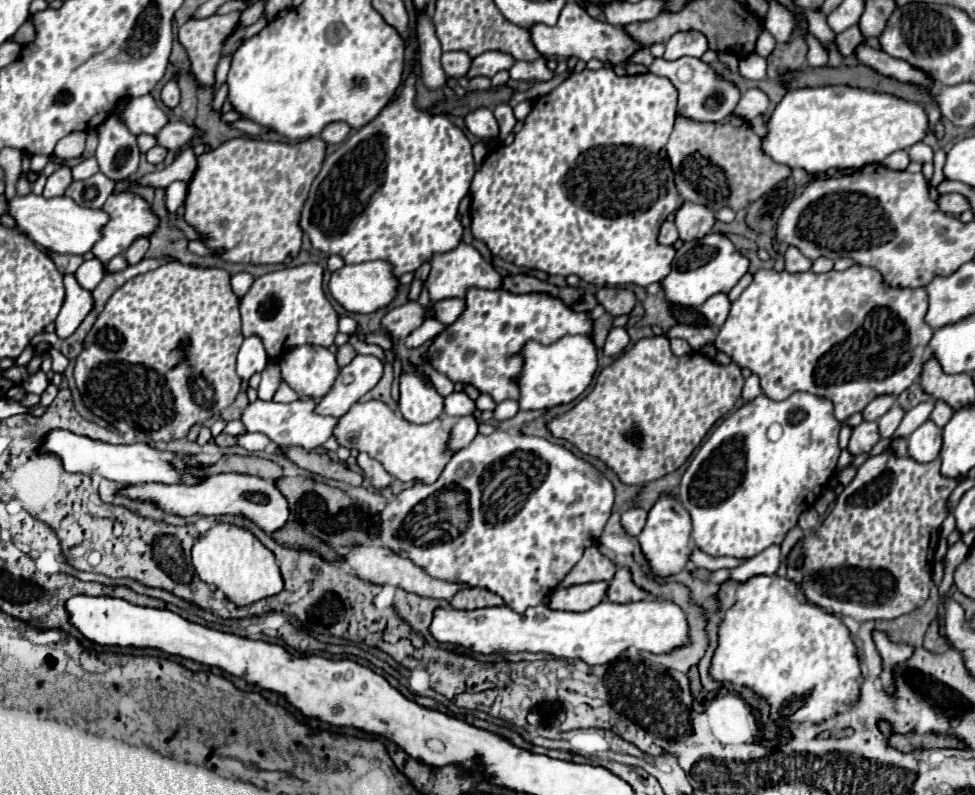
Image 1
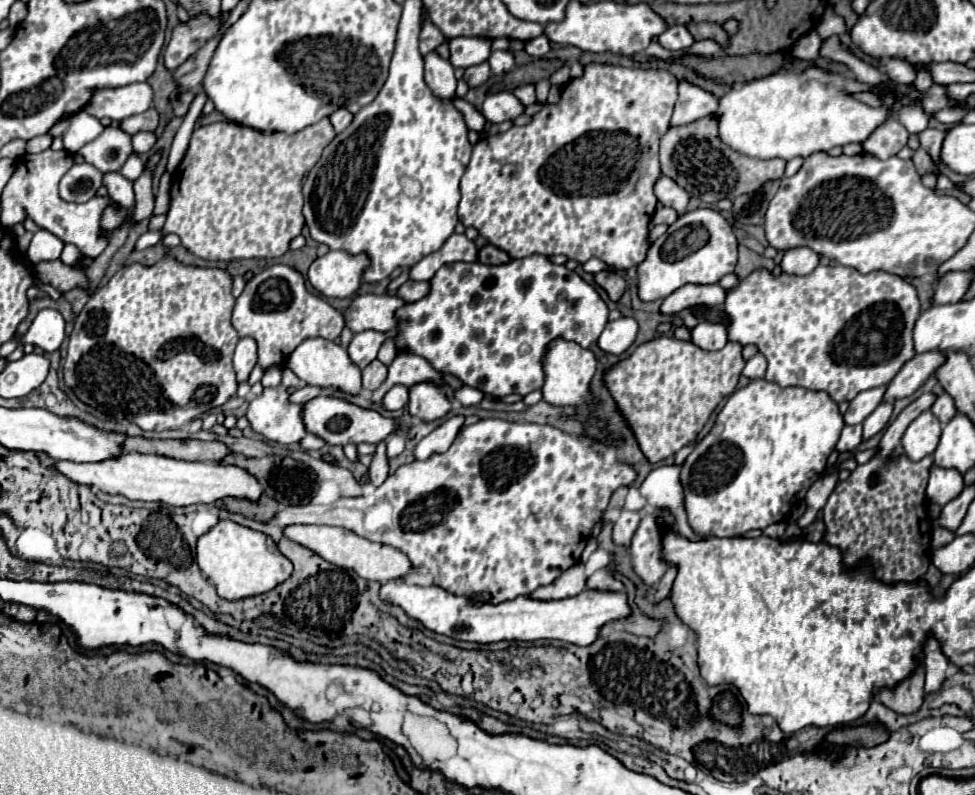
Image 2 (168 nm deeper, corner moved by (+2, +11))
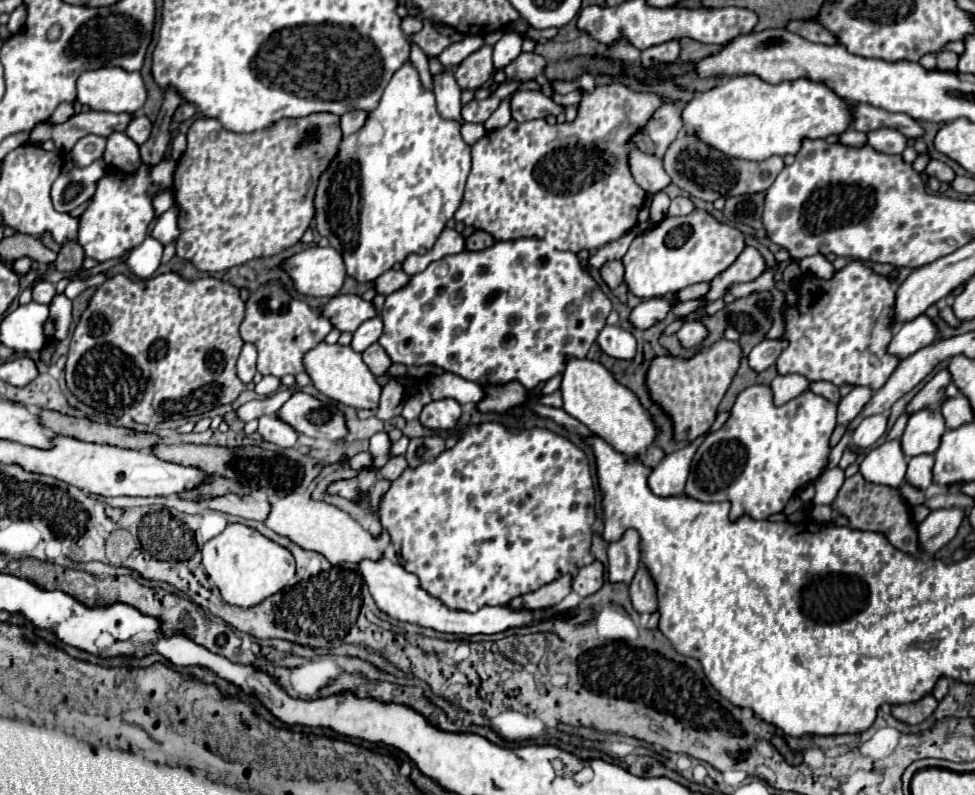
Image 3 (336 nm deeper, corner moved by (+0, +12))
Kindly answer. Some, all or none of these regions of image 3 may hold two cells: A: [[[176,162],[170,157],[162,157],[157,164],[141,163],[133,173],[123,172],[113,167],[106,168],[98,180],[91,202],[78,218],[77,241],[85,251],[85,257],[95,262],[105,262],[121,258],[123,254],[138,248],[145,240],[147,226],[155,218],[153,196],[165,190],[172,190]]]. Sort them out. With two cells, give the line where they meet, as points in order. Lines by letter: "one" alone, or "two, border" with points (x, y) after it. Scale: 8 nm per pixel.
A: one

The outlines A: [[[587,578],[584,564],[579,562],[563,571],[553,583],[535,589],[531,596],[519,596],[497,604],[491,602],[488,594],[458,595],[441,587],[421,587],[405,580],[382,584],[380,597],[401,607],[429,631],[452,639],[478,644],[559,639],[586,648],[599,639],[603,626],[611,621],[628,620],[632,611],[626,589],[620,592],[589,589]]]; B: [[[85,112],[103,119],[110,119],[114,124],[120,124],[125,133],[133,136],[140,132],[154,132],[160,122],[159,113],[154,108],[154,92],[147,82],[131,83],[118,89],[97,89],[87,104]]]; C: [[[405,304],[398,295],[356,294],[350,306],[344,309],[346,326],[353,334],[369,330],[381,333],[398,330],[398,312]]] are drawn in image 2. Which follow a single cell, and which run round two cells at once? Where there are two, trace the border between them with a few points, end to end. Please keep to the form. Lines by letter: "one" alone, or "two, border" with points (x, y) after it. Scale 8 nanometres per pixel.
A: two, border (586, 588), (573, 596), (566, 596), (564, 598), (541, 600), (530, 596)
B: two, border (153, 107), (151, 106), (145, 112), (128, 116), (119, 123)
C: one

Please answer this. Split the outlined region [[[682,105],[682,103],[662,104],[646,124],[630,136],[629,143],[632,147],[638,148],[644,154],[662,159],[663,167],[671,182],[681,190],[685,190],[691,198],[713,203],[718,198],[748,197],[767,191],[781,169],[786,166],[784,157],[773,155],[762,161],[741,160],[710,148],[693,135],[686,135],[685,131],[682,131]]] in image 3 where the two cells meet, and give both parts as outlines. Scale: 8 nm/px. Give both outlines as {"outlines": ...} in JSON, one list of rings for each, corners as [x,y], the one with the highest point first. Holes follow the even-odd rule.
{"outlines":[[[[682,103],[662,104],[641,129],[630,136],[629,143],[644,154],[662,159],[667,148],[682,131]]],[[[680,131],[677,139],[669,145],[662,161],[673,184],[685,190],[691,198],[708,203],[713,203],[718,198],[748,197],[764,193],[786,166],[784,157],[776,155],[762,161],[733,159],[717,149],[710,148],[693,135],[686,135],[685,131]]]]}

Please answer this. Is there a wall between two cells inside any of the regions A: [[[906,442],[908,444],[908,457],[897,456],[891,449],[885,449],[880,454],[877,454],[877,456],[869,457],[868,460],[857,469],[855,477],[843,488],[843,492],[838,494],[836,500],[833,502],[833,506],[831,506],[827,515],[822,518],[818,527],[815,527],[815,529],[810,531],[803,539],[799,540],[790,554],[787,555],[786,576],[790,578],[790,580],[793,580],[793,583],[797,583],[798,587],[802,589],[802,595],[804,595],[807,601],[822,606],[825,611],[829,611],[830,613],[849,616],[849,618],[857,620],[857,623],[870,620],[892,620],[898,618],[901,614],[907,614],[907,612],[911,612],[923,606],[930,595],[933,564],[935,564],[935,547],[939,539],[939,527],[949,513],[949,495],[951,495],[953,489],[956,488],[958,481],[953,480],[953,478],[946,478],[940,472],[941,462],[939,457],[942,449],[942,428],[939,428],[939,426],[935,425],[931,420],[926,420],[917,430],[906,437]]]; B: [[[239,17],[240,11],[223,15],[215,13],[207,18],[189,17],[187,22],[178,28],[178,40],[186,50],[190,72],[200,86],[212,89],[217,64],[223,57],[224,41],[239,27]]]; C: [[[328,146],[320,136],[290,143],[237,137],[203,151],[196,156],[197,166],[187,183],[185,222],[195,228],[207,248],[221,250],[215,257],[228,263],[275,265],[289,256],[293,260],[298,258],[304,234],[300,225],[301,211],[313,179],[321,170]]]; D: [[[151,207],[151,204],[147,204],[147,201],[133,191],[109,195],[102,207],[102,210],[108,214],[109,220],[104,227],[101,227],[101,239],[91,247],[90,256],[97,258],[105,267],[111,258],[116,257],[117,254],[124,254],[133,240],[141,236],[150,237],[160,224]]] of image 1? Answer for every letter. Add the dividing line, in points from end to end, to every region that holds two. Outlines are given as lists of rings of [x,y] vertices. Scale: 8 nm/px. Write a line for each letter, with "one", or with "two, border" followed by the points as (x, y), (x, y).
A: two, border (908, 457), (910, 456), (920, 462), (932, 461), (938, 458)
B: one
C: one
D: one

